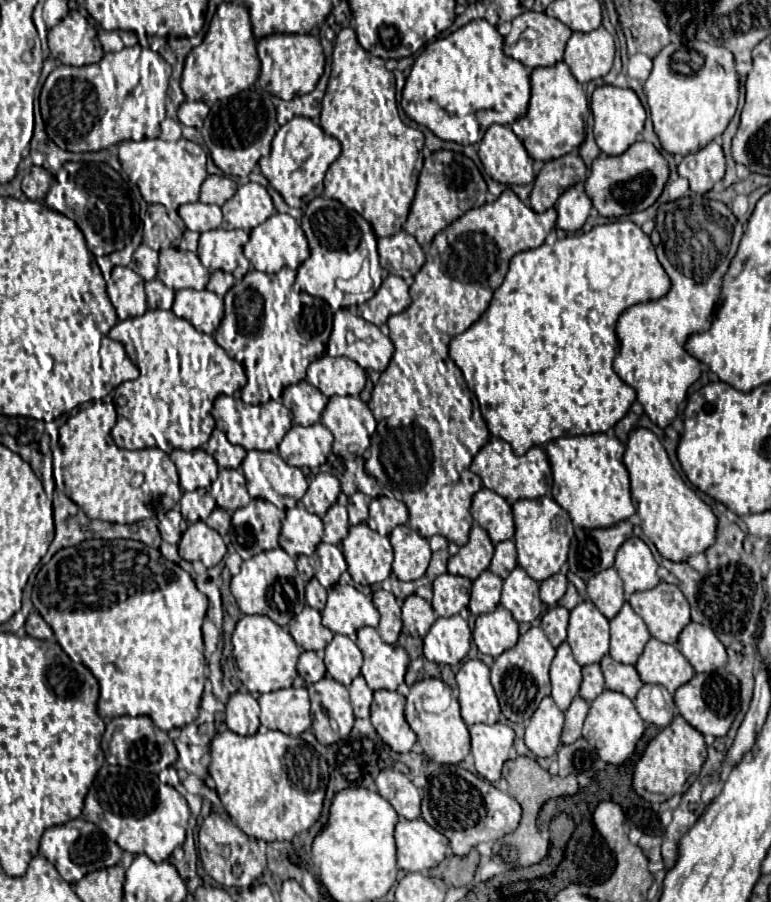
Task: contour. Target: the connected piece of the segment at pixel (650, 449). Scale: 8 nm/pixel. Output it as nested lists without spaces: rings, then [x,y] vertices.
[[[637,428],[629,434],[623,462],[629,470],[631,498],[635,502],[637,516],[641,518],[641,530],[663,558],[671,562],[687,562],[689,556],[707,552],[715,544],[719,532],[717,516],[713,514],[711,506],[685,484],[685,480],[673,468],[659,438],[651,430]]]

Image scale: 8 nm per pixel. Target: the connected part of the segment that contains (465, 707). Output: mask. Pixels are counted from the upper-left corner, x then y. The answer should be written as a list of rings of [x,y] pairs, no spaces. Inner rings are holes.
[[[465,660],[457,672],[461,716],[467,726],[495,724],[499,718],[499,702],[489,682],[489,668],[481,660]]]

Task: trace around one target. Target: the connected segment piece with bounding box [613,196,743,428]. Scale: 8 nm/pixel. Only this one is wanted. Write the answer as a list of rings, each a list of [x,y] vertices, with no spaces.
[[[685,196],[679,198],[657,212],[657,224],[651,234],[651,240],[657,250],[657,258],[667,270],[671,278],[671,290],[667,296],[643,304],[635,304],[627,308],[621,318],[617,320],[617,356],[613,362],[613,370],[617,376],[629,384],[637,392],[637,402],[643,404],[645,414],[651,418],[653,424],[659,428],[671,426],[677,418],[679,404],[687,398],[687,390],[699,380],[701,376],[701,362],[687,354],[685,342],[691,334],[707,332],[713,324],[717,302],[721,296],[721,282],[723,276],[737,252],[737,246],[743,236],[741,222],[731,214],[731,210],[717,200],[707,200],[703,196]]]

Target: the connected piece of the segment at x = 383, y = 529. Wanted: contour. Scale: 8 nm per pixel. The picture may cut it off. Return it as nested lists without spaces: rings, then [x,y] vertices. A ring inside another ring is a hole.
[[[379,496],[369,506],[370,524],[368,525],[381,536],[389,536],[389,532],[401,524],[407,524],[409,514],[407,506],[395,498]]]

